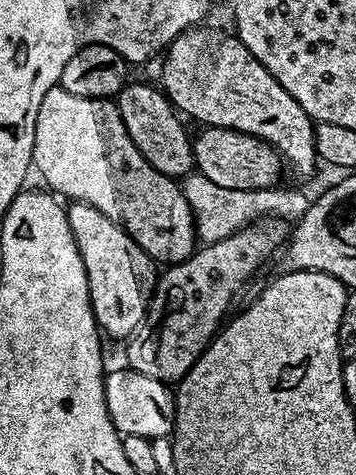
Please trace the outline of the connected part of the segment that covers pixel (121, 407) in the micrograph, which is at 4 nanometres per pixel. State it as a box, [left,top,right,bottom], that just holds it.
[105,366,177,440]

